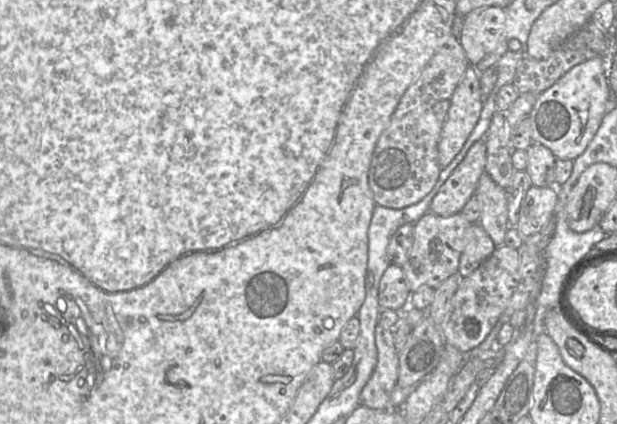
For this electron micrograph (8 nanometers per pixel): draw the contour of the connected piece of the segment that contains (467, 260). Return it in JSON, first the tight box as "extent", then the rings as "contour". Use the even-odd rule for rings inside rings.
{"extent":[458,224,497,275],"contour":[[[474,224],[468,232],[468,240],[459,260],[458,275],[470,275],[497,248],[487,232],[479,224]]]}

